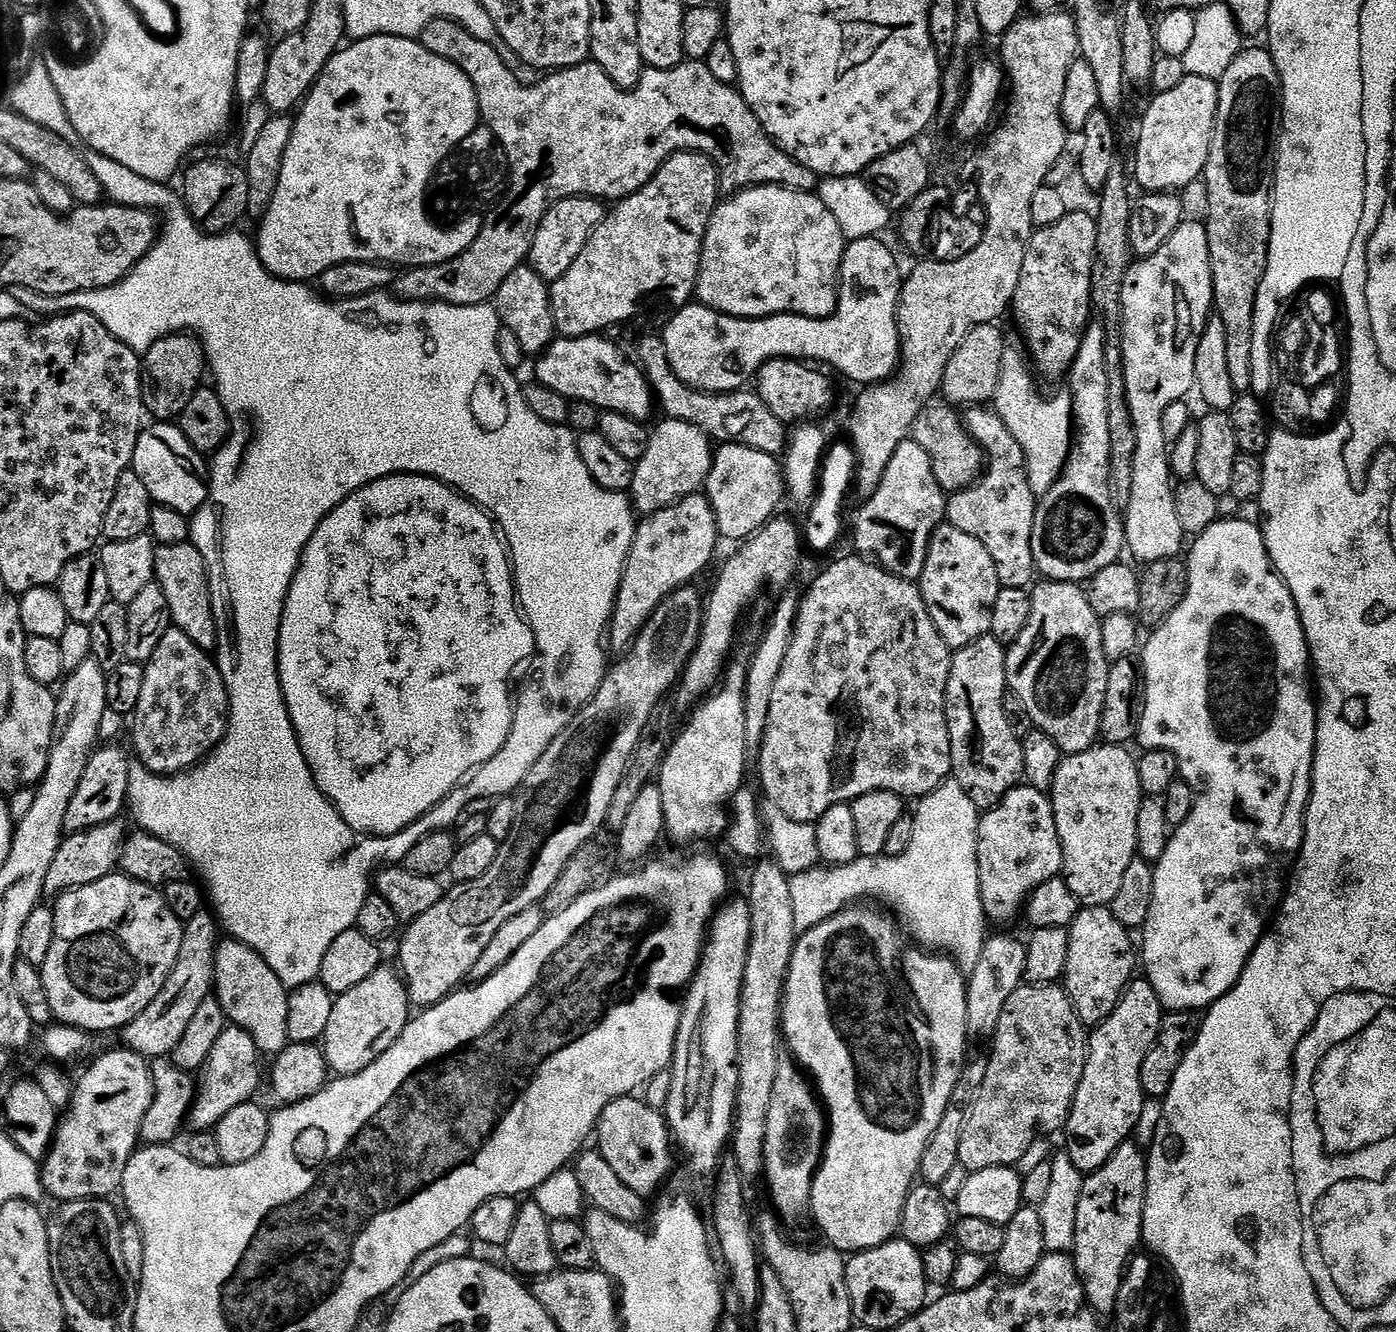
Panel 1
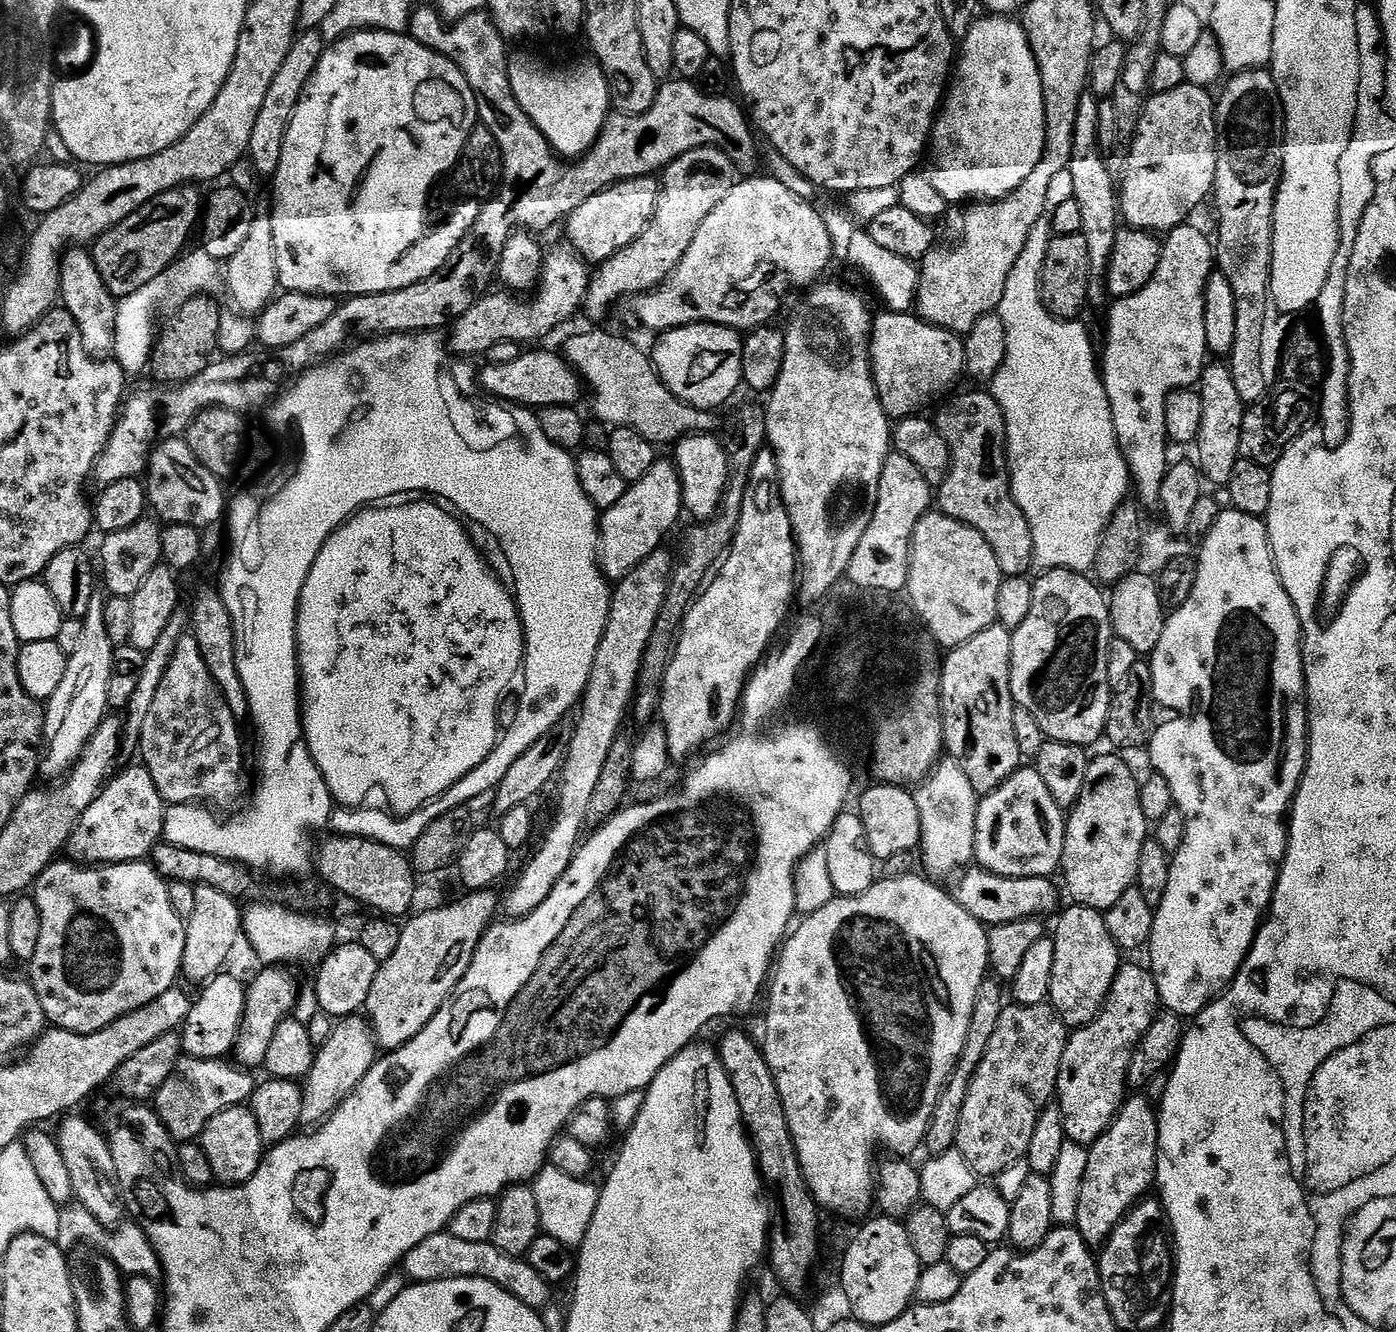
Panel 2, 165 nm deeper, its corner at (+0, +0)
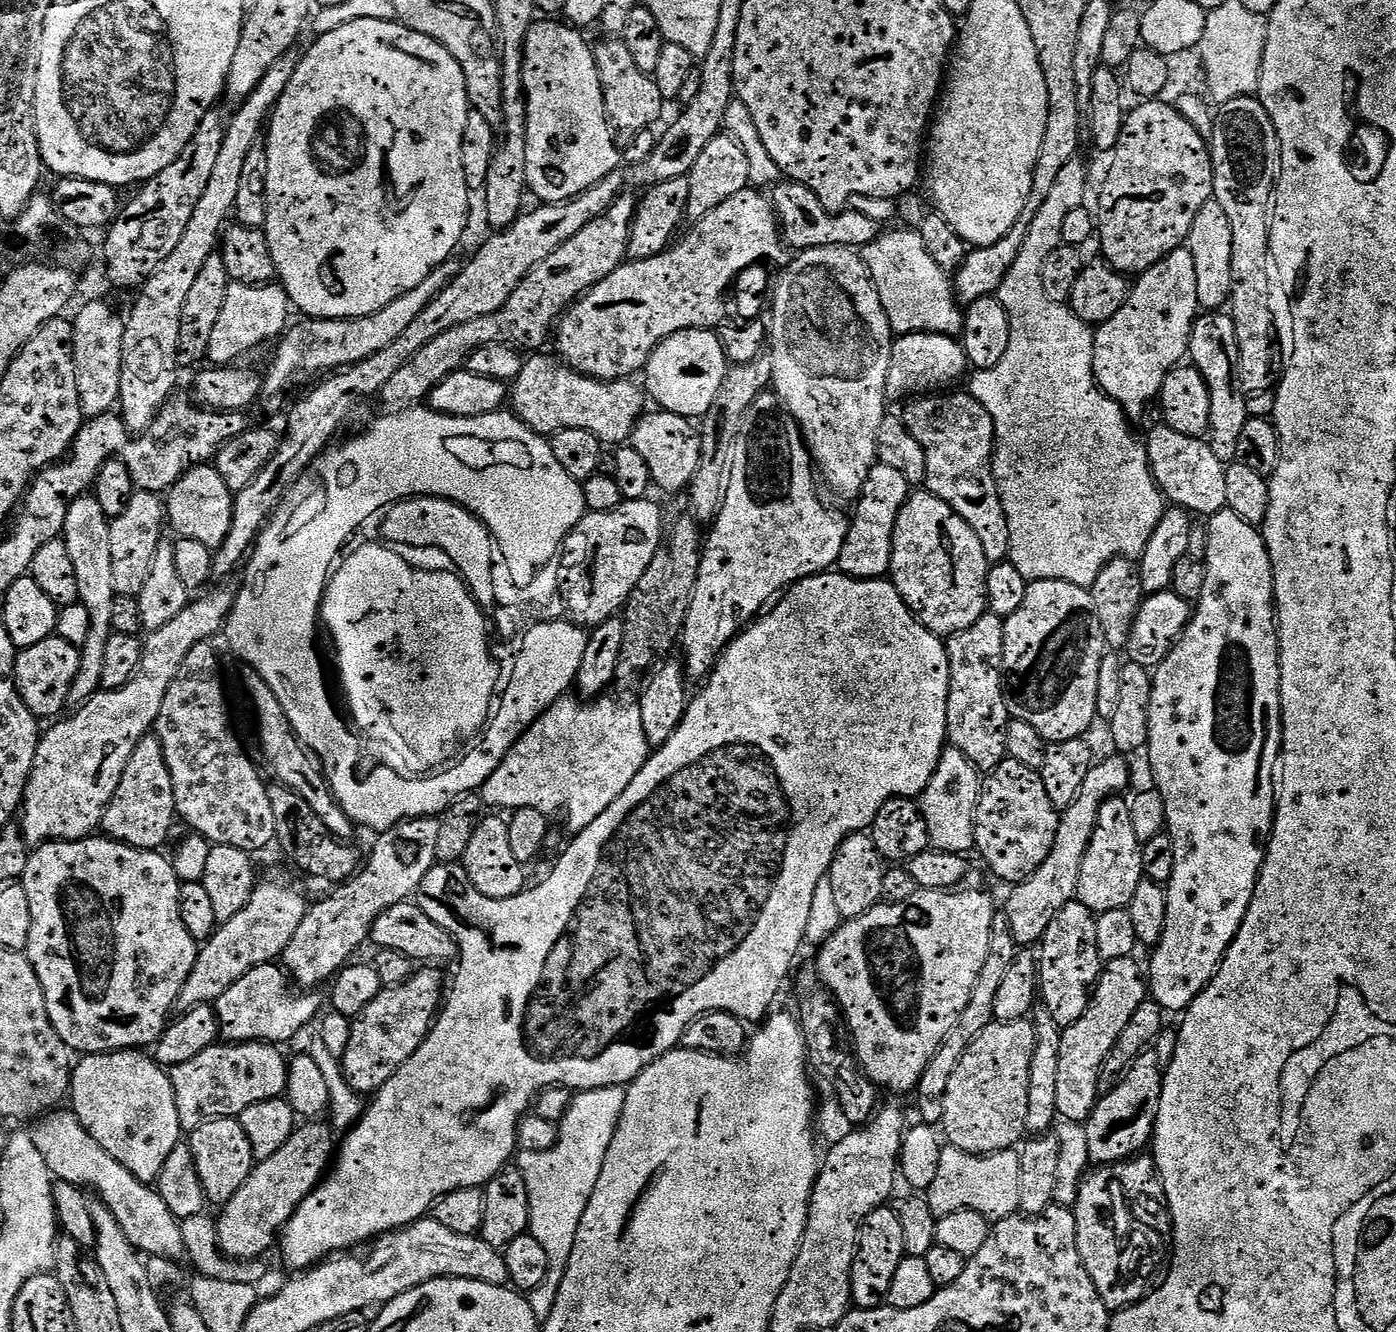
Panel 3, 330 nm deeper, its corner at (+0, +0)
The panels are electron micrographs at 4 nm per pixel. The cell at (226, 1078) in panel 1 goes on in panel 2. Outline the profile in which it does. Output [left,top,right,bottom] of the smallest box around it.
[234,966,301,1068]

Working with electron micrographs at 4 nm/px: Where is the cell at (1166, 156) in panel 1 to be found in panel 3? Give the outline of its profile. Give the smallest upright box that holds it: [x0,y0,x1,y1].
[1098,98,1218,274]

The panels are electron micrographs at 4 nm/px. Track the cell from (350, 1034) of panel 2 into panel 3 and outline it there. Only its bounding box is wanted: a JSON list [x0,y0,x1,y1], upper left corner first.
[217,1123,334,1262]

